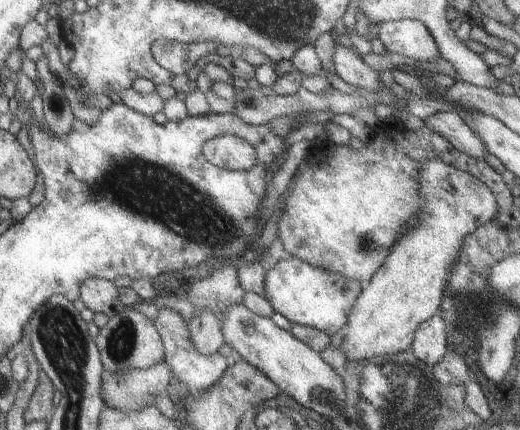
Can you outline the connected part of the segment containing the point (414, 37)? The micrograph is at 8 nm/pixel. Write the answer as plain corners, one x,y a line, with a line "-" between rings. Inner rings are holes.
394,19
378,23
373,27
374,36
380,38
389,52
404,54
412,60
440,60
439,48
419,20

